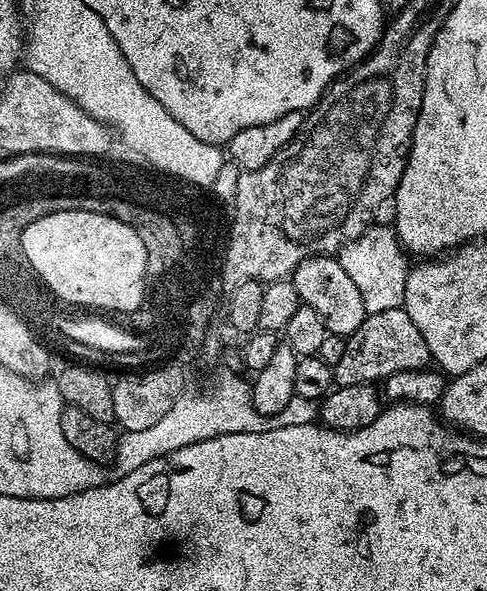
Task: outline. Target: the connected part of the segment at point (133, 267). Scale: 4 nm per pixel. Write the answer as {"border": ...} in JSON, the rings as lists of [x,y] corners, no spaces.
{"border":[[[54,214],[54,218],[42,218],[42,222],[31,224],[30,230],[24,231],[24,252],[30,254],[32,268],[45,276],[46,283],[54,286],[63,300],[90,298],[94,306],[107,306],[107,300],[115,294],[118,307],[126,310],[130,300],[142,298],[142,242],[126,226],[118,226],[110,218],[98,218],[98,214]]]}

